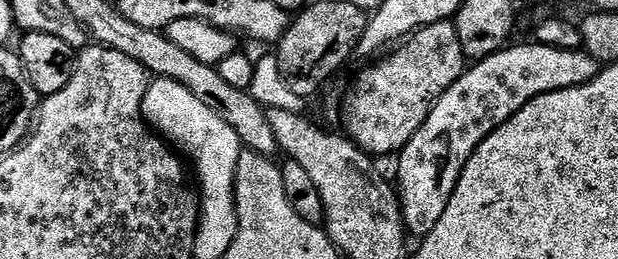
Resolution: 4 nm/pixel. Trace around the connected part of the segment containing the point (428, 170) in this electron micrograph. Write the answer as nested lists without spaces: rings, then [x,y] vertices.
[[[536,42],[528,43],[506,46],[493,56],[476,61],[472,67],[462,72],[461,77],[437,99],[431,114],[427,114],[423,126],[419,126],[411,142],[407,142],[407,146],[401,149],[396,157],[398,160],[395,184],[399,189],[401,215],[405,217],[406,229],[412,235],[414,232],[417,238],[423,238],[431,230],[435,230],[435,222],[443,218],[443,210],[447,210],[447,202],[459,182],[465,163],[471,158],[473,151],[496,128],[503,126],[503,122],[507,122],[520,108],[527,106],[527,102],[548,92],[574,88],[597,77],[599,71],[597,61],[592,60],[583,50],[548,48]]]

